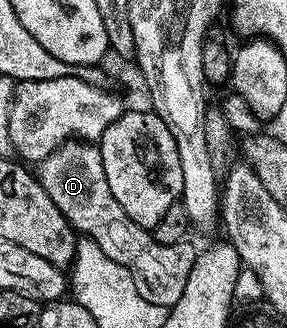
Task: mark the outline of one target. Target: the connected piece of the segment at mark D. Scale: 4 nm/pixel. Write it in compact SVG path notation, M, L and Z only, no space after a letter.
M80 139L66 141L36 166L35 176L43 191L51 195L51 203L59 207L74 230L95 242L107 259L115 259L115 263L123 266L148 301L172 307L179 295L183 295L183 287L187 287L187 275L191 275L198 250L192 249L188 240L161 245L150 230L130 219L127 211L119 207L115 195L111 195L111 187L107 187L103 155L96 144Z

